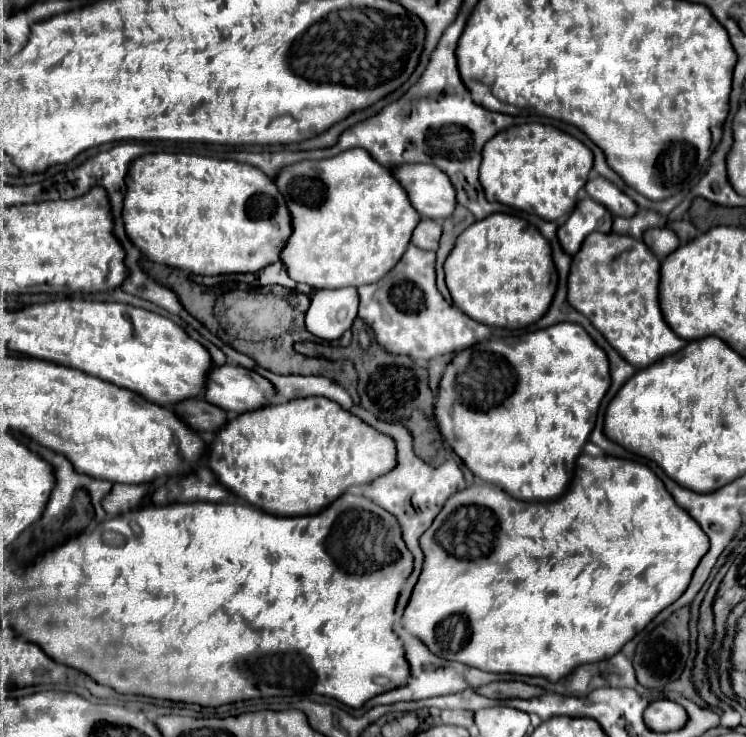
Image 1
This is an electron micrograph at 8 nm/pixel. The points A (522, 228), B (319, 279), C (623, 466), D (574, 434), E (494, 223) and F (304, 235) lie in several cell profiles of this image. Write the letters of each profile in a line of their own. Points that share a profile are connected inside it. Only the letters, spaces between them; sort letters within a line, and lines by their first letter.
A E
B F
C
D

